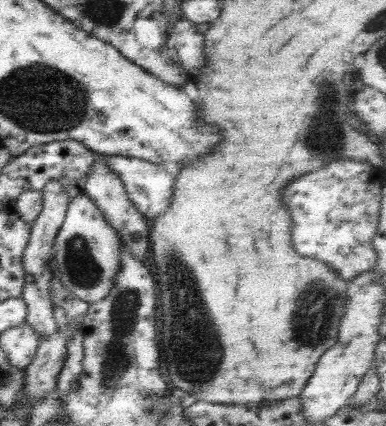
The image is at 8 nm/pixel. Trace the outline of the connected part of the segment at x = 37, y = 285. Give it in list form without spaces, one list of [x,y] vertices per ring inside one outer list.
[[[56,180],[47,183],[42,193],[42,209],[39,216],[31,224],[31,232],[28,243],[23,251],[21,262],[25,273],[23,296],[21,299],[26,304],[26,322],[38,334],[39,340],[43,341],[59,329],[54,318],[54,303],[50,290],[50,282],[54,278],[48,267],[51,258],[52,244],[56,239],[60,226],[63,224],[70,196],[63,190],[62,184]]]

